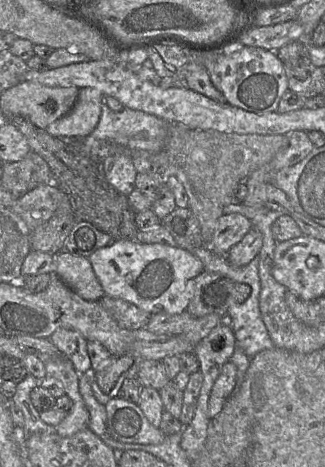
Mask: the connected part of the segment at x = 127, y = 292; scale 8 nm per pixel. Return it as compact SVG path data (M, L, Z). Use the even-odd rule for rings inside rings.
M114 239L88 259L105 295L128 301L151 314L184 312L194 294L194 280L204 270L202 261L191 251L126 239Z

